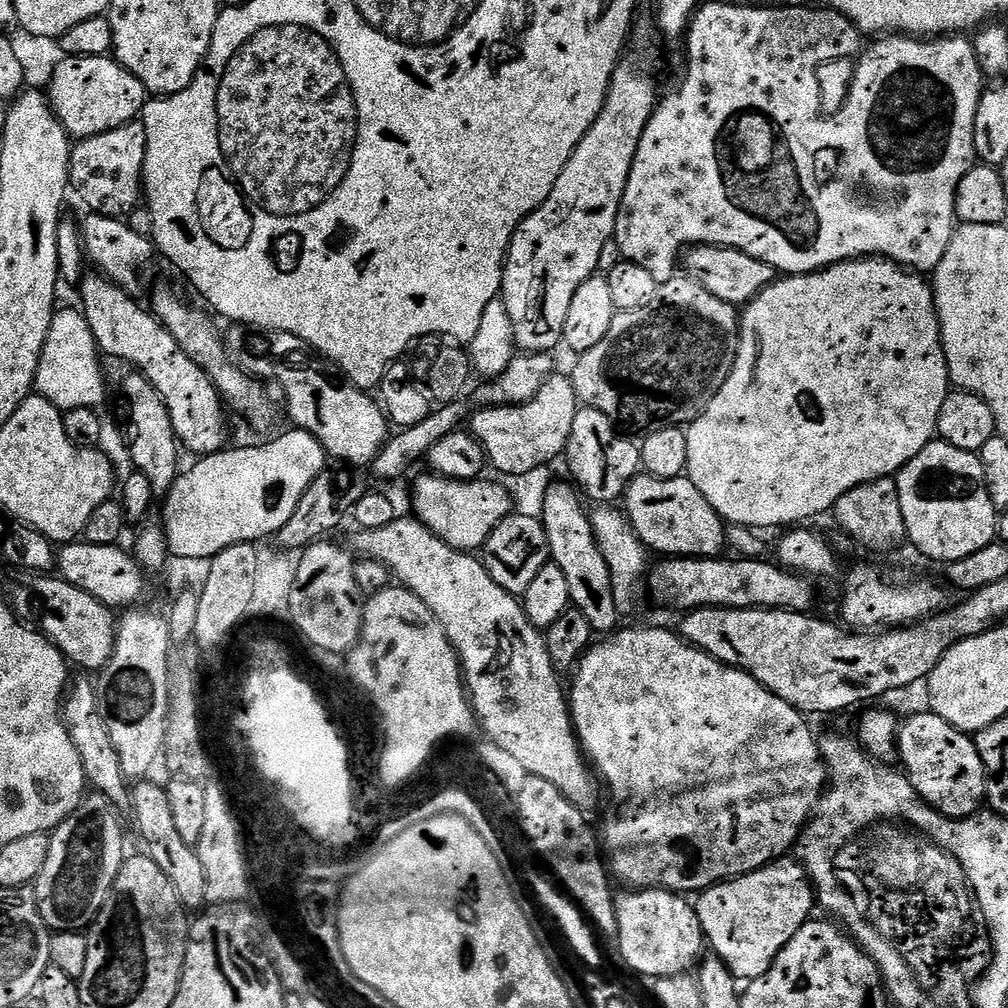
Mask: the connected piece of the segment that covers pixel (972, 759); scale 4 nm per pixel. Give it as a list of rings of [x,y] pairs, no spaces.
[[[923,710],[917,716],[906,719],[900,725],[898,741],[898,760],[902,765],[914,790],[936,811],[944,816],[962,820],[965,816],[975,816],[981,811],[986,800],[988,777],[984,774],[984,763],[976,748],[976,741],[967,732],[959,732],[950,722],[946,722],[931,710]]]

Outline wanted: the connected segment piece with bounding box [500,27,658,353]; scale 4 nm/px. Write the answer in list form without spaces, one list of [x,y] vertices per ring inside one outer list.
[[[637,27],[630,38],[628,53],[616,65],[607,90],[606,102],[591,124],[590,130],[575,147],[570,161],[558,176],[546,202],[531,212],[515,231],[504,263],[500,299],[513,326],[515,347],[525,352],[547,352],[560,346],[566,324],[566,314],[578,286],[597,273],[601,265],[600,251],[615,237],[618,210],[629,180],[630,166],[637,154],[638,142],[658,103],[658,91],[652,72],[656,68],[658,50],[651,32]]]

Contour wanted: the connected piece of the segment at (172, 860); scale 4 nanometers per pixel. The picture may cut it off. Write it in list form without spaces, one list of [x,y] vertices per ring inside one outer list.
[[[148,782],[137,783],[131,789],[130,809],[131,815],[136,815],[136,828],[144,839],[143,851],[156,863],[158,870],[162,870],[162,874],[170,878],[170,886],[174,886],[180,903],[185,909],[192,910],[200,907],[203,909],[208,904],[208,899],[206,898],[206,869],[202,866],[200,856],[193,845],[187,844],[178,835],[178,829],[170,811],[170,798],[167,791],[161,785],[159,788],[156,784],[144,783]]]

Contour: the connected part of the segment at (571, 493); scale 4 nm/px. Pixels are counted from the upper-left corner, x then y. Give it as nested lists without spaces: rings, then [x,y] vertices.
[[[553,481],[546,492],[541,514],[546,530],[547,544],[550,546],[551,561],[560,566],[569,583],[571,605],[589,619],[593,633],[607,635],[613,633],[620,622],[620,615],[614,600],[611,570],[595,538],[589,513],[585,512],[583,499],[571,483]]]

